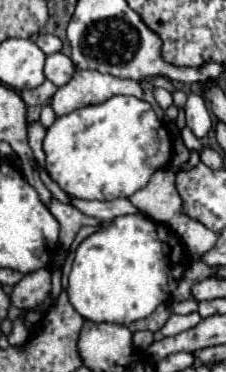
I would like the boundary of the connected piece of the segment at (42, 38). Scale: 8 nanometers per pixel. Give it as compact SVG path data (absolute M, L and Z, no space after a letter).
M38 34L38 36L36 36L36 44L38 44L38 48L40 48L46 56L62 50L62 42L60 42L60 38L54 36L54 34Z

